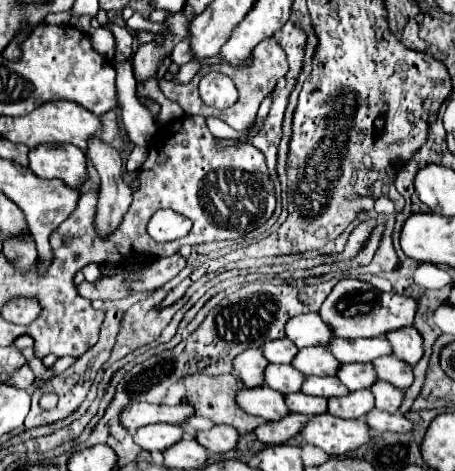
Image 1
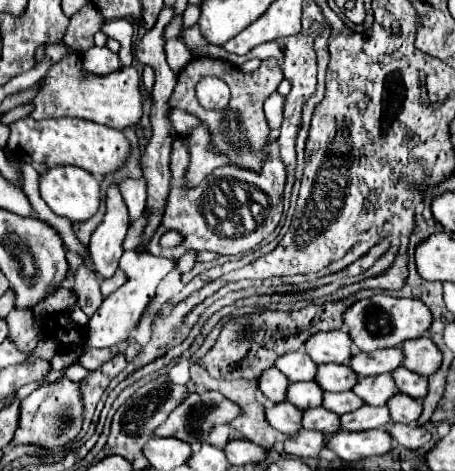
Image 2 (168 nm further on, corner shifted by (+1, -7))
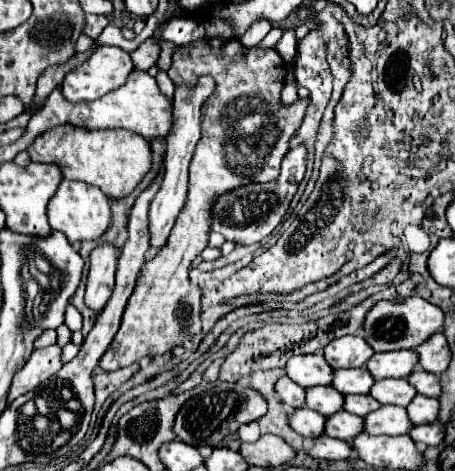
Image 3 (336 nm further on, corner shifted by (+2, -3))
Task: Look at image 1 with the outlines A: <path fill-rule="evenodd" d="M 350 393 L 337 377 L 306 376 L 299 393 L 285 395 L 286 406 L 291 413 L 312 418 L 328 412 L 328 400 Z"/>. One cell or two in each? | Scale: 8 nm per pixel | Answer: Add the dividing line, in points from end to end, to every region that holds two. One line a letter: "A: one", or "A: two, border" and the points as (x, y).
A: two, border (301, 392), (315, 396), (324, 396), (328, 399)

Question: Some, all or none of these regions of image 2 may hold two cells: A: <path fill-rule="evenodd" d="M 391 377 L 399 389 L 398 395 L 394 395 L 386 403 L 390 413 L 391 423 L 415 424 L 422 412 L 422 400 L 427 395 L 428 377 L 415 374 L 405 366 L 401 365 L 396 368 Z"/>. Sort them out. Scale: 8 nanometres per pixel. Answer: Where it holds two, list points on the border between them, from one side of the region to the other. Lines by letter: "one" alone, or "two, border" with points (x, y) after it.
A: two, border (399, 393), (406, 393), (421, 401)

